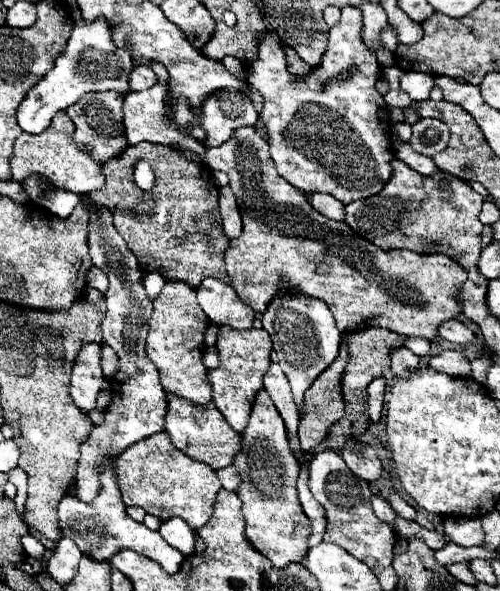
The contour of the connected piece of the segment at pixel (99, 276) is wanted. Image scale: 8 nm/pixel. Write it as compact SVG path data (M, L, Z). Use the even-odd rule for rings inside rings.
M90 267L90 271L86 273L86 283L88 283L88 287L94 287L94 289L98 289L98 291L106 291L106 287L108 287L108 279L106 279L106 273L102 271L102 269L98 269L98 267Z

